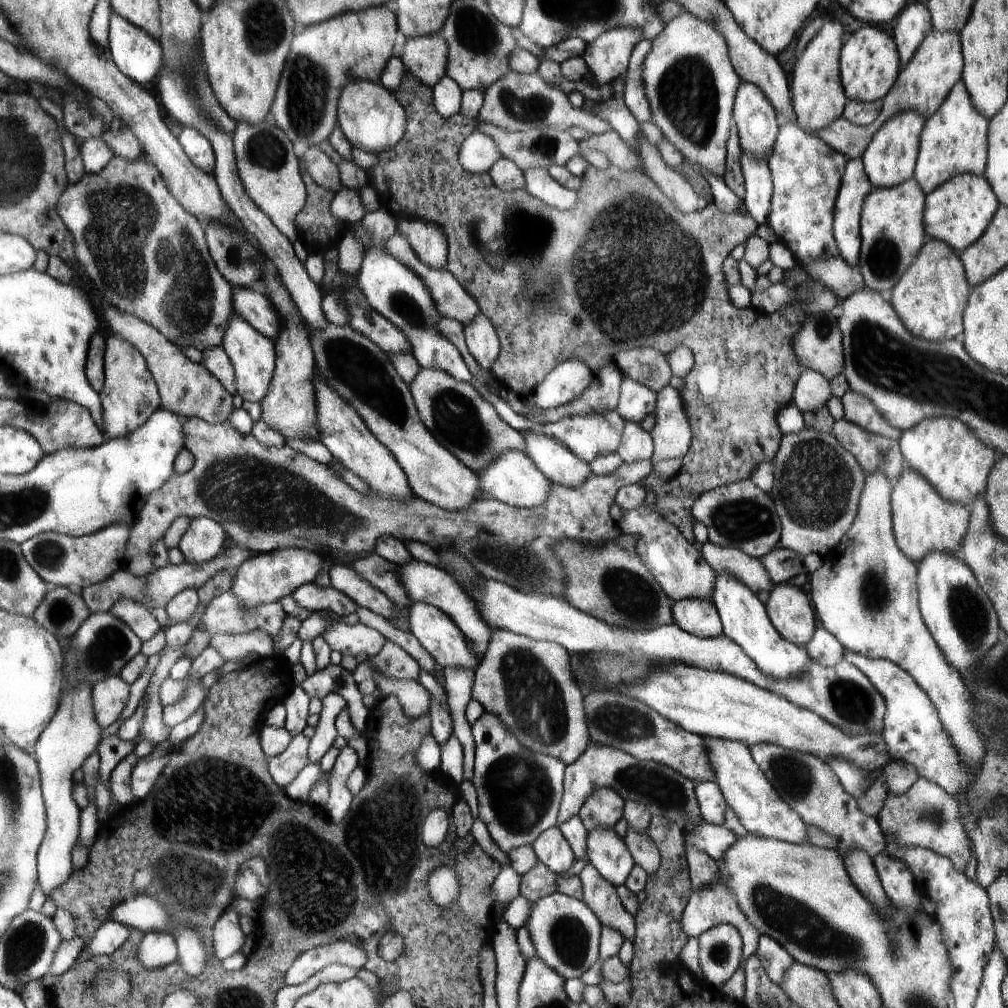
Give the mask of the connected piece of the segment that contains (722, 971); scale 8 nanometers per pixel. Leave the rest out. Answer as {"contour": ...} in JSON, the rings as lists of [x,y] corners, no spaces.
{"contour":[[[719,924],[699,936],[701,980],[720,990],[742,962],[742,941],[738,929]]]}

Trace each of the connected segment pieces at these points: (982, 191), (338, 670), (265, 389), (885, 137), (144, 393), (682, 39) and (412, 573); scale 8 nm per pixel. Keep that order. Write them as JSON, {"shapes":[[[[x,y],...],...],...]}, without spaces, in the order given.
{"shapes":[[[[958,174],[928,195],[924,212],[926,232],[932,239],[944,241],[960,254],[984,234],[998,205],[998,199],[984,175]]],[[[330,663],[321,671],[316,671],[312,676],[308,676],[300,687],[308,694],[310,698],[322,700],[327,694],[340,694],[346,701],[349,708],[349,717],[352,726],[363,733],[367,727],[369,709],[362,703],[362,695],[358,691],[358,685],[344,667]]],[[[233,310],[233,318],[229,319],[229,326],[225,333],[225,340],[221,345],[230,357],[235,370],[237,394],[248,402],[261,402],[265,396],[271,394],[271,383],[274,380],[277,368],[276,344],[269,337],[262,336],[255,328],[252,328],[242,317]]],[[[916,111],[900,112],[875,133],[865,154],[861,156],[869,180],[874,180],[874,187],[892,188],[913,178],[925,119]]],[[[118,335],[110,336],[105,351],[105,386],[99,393],[106,438],[127,437],[161,406],[161,395],[142,352]]],[[[688,11],[675,16],[664,31],[652,42],[642,65],[642,84],[649,102],[651,122],[656,124],[684,158],[698,162],[700,166],[724,177],[726,166],[726,140],[730,136],[732,106],[738,77],[729,57],[729,45],[710,21],[700,20]]],[[[414,558],[407,565],[399,566],[399,571],[401,572],[401,581],[407,590],[406,594],[411,598],[411,601],[414,604],[424,601],[447,613],[465,634],[465,639],[469,641],[470,650],[477,657],[477,660],[482,660],[489,648],[489,639],[492,638],[493,628],[489,628],[481,611],[476,607],[473,597],[467,595],[465,590],[453,579],[453,576],[444,569],[416,561]]]]}

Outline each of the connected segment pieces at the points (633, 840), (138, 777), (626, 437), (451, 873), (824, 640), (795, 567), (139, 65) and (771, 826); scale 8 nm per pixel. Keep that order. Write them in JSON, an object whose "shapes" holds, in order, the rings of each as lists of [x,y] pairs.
{"shapes":[[[[628,829],[624,842],[627,844],[636,866],[641,866],[648,875],[660,868],[661,854],[657,844],[654,844],[648,833]]],[[[166,753],[151,759],[140,759],[135,764],[130,777],[130,788],[134,802],[141,802],[148,796],[168,763],[169,754]]],[[[626,422],[617,453],[624,463],[650,460],[653,455],[653,437],[640,424]]],[[[448,865],[435,867],[428,880],[429,895],[441,909],[448,909],[459,900],[461,884],[457,872]]],[[[824,627],[817,628],[811,642],[804,646],[813,662],[827,667],[836,666],[845,655],[845,648]]],[[[780,546],[770,551],[768,555],[764,555],[761,560],[771,579],[774,580],[774,584],[778,585],[790,582],[805,569],[801,555]]],[[[116,12],[112,14],[110,20],[108,56],[126,76],[141,86],[148,84],[148,82],[150,84],[155,82],[163,62],[161,44],[151,37],[145,29],[138,28],[137,25],[124,20]]],[[[704,738],[711,760],[711,769],[717,776],[716,784],[748,834],[796,845],[808,843],[808,825],[802,820],[802,816],[790,808],[772,788],[771,782],[768,782],[760,767],[754,762],[748,746],[738,741]]]]}

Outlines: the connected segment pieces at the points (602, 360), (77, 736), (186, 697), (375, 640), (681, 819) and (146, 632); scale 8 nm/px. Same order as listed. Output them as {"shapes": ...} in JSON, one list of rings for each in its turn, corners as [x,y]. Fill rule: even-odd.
{"shapes":[[[[408,71],[404,73],[404,78],[402,79],[402,82],[400,83],[400,86],[397,88],[396,91],[393,92],[394,96],[397,97],[399,100],[399,103],[402,104],[403,108],[405,109],[406,116],[407,116],[407,132],[404,138],[401,140],[400,143],[398,143],[396,146],[391,147],[389,151],[382,151],[379,156],[379,162],[377,165],[373,166],[372,169],[370,170],[371,176],[372,176],[372,183],[375,184],[379,189],[380,193],[383,199],[383,204],[388,208],[388,210],[396,215],[398,218],[413,218],[413,217],[418,217],[419,219],[424,219],[425,221],[428,221],[429,223],[434,223],[437,227],[441,229],[441,231],[445,234],[446,240],[447,240],[447,245],[448,245],[448,252],[447,252],[447,263],[446,263],[446,270],[450,271],[450,274],[456,278],[456,280],[459,280],[460,286],[469,294],[471,295],[475,301],[477,302],[477,305],[479,306],[479,309],[481,310],[481,313],[486,316],[486,318],[489,318],[491,320],[491,323],[494,325],[497,337],[499,338],[499,345],[500,345],[500,354],[498,355],[498,358],[495,360],[496,364],[491,367],[491,374],[496,378],[496,382],[498,382],[499,386],[504,386],[505,388],[508,388],[510,390],[513,390],[517,395],[521,397],[531,397],[533,394],[536,393],[536,388],[540,386],[542,382],[544,382],[544,379],[542,376],[546,374],[546,372],[552,371],[554,367],[557,367],[560,363],[563,363],[564,361],[572,360],[572,361],[582,361],[592,372],[593,376],[598,374],[598,371],[601,370],[602,367],[605,365],[608,365],[610,362],[614,363],[614,358],[615,356],[621,351],[621,350],[628,350],[628,349],[633,349],[634,347],[652,347],[653,349],[658,349],[660,352],[663,352],[665,355],[668,355],[671,350],[675,349],[678,345],[684,345],[687,346],[692,352],[693,352],[693,357],[694,357],[694,368],[682,379],[683,380],[683,386],[678,390],[678,392],[681,394],[681,397],[683,398],[683,405],[685,406],[685,412],[687,414],[687,417],[689,418],[689,423],[691,424],[692,428],[692,433],[693,433],[693,442],[690,445],[689,451],[683,456],[684,461],[683,465],[680,469],[680,471],[673,477],[667,478],[667,479],[659,479],[657,476],[656,471],[650,472],[648,476],[645,476],[643,479],[640,479],[640,482],[638,484],[642,485],[644,490],[654,492],[656,495],[656,503],[655,503],[655,509],[661,513],[661,515],[669,521],[670,524],[673,524],[676,528],[678,528],[688,540],[691,542],[694,542],[694,533],[693,533],[693,524],[696,522],[695,518],[692,515],[692,508],[693,504],[704,494],[705,492],[708,492],[708,490],[714,490],[715,488],[718,487],[724,487],[726,485],[729,485],[730,483],[736,483],[737,481],[741,481],[744,479],[750,479],[750,475],[753,474],[753,468],[757,467],[762,461],[770,461],[774,458],[774,455],[777,454],[778,450],[780,450],[780,444],[781,444],[781,438],[782,438],[782,431],[781,429],[778,428],[777,425],[777,412],[781,410],[782,407],[785,407],[788,403],[792,402],[793,398],[793,392],[796,390],[796,384],[798,377],[800,376],[800,373],[804,368],[802,368],[800,361],[798,360],[798,357],[793,353],[793,343],[791,340],[793,339],[793,334],[796,331],[799,331],[801,326],[804,324],[805,320],[809,317],[809,304],[805,300],[801,301],[794,301],[788,304],[788,306],[783,306],[782,308],[771,308],[771,311],[768,313],[760,312],[758,310],[755,310],[752,308],[752,306],[748,308],[738,308],[737,306],[734,306],[732,304],[732,301],[730,300],[730,295],[728,294],[727,288],[728,288],[728,280],[725,276],[724,273],[724,268],[723,264],[727,257],[731,255],[732,249],[736,248],[738,245],[745,244],[745,240],[749,239],[749,236],[756,235],[757,234],[757,228],[758,228],[758,223],[753,219],[753,216],[750,216],[750,213],[747,211],[746,207],[742,207],[739,211],[736,211],[734,213],[724,213],[721,209],[716,207],[714,205],[714,202],[708,202],[704,205],[702,205],[702,208],[698,211],[694,211],[692,213],[684,212],[681,209],[677,207],[674,201],[671,201],[669,197],[665,195],[660,189],[660,186],[653,181],[649,175],[647,175],[645,172],[640,172],[636,171],[634,169],[628,169],[628,170],[622,170],[619,169],[618,167],[610,166],[608,167],[605,171],[599,171],[595,166],[592,166],[590,164],[585,164],[584,169],[580,173],[581,176],[581,183],[582,186],[579,188],[577,191],[577,203],[576,206],[571,210],[571,211],[562,211],[558,210],[556,207],[550,206],[549,204],[546,204],[544,201],[541,201],[538,197],[532,196],[528,191],[524,189],[516,189],[515,191],[503,191],[500,190],[495,184],[494,181],[492,180],[492,177],[490,176],[489,171],[483,172],[483,173],[473,173],[470,172],[469,170],[466,170],[461,164],[460,161],[458,160],[458,151],[460,150],[461,144],[466,140],[467,136],[470,136],[472,134],[477,126],[478,126],[478,119],[471,119],[470,117],[464,116],[460,111],[458,111],[454,116],[451,117],[443,117],[441,113],[438,113],[436,111],[436,105],[433,103],[433,91],[430,86],[427,84],[424,84],[423,82],[420,82],[413,74],[410,74]],[[480,218],[494,218],[494,236],[490,236],[490,243],[494,246],[503,246],[503,251],[500,251],[501,255],[503,256],[504,260],[506,261],[505,264],[502,267],[503,272],[514,272],[514,280],[510,280],[510,296],[504,296],[504,294],[494,294],[494,292],[490,292],[490,298],[488,298],[488,292],[484,292],[484,290],[488,290],[490,286],[488,286],[488,281],[486,278],[483,278],[484,281],[482,284],[475,284],[473,282],[474,276],[476,274],[480,274],[480,272],[485,273],[486,268],[488,268],[488,264],[484,262],[484,258],[480,256],[480,252],[478,252],[478,242],[476,242],[476,232],[470,232],[470,224],[472,224],[472,230],[476,230],[476,226],[478,226],[478,222],[476,220],[480,220]],[[527,232],[528,232],[528,262],[532,264],[532,270],[534,270],[534,276],[531,276],[534,280],[518,280],[518,276],[522,276],[522,271],[521,268],[523,268],[522,264],[527,264]],[[530,232],[532,232],[532,238],[534,238],[534,234],[538,232],[538,244],[532,240],[532,248],[530,248]],[[512,258],[521,258],[521,268],[518,265],[518,262],[514,262]]],[[[76,681],[63,687],[60,706],[45,728],[35,748],[33,758],[37,761],[41,788],[45,799],[47,829],[38,849],[38,884],[42,892],[52,895],[58,887],[64,886],[75,871],[71,852],[79,840],[80,810],[72,800],[72,772],[82,766],[82,762],[98,746],[101,724],[95,717],[93,686],[88,681]]],[[[189,675],[184,694],[174,704],[163,707],[163,721],[167,727],[172,729],[176,724],[188,720],[203,705],[208,690],[203,680],[204,677]]],[[[341,620],[328,625],[321,634],[332,651],[338,651],[343,656],[350,655],[358,660],[378,654],[386,644],[380,632],[364,626],[361,622],[356,625],[345,624]]],[[[590,742],[580,758],[565,768],[564,800],[560,806],[558,822],[580,814],[589,796],[602,787],[613,788],[627,801],[640,801],[650,808],[651,816],[663,816],[673,820],[682,830],[688,823],[701,824],[701,812],[697,801],[695,782],[677,770],[654,761],[643,761],[610,745]]],[[[120,599],[118,602],[122,606],[116,616],[120,616],[120,620],[130,626],[132,632],[143,643],[150,640],[161,629],[156,617],[148,609],[146,610],[146,607],[142,608],[140,603],[130,599]]]]}

